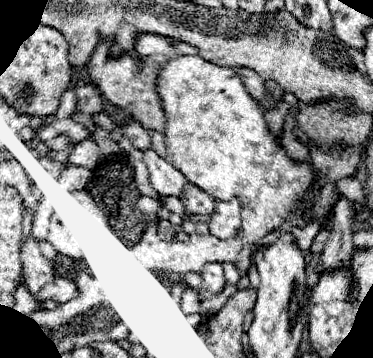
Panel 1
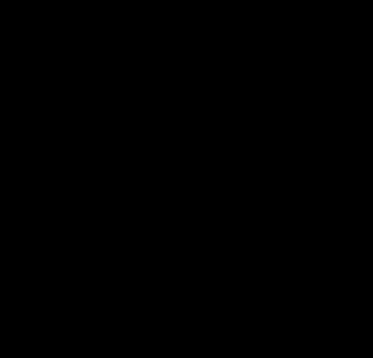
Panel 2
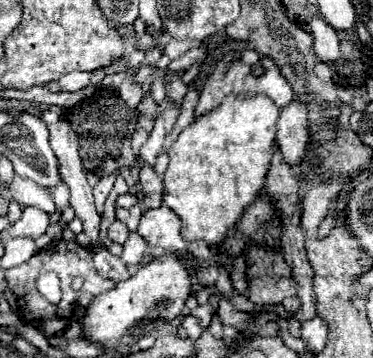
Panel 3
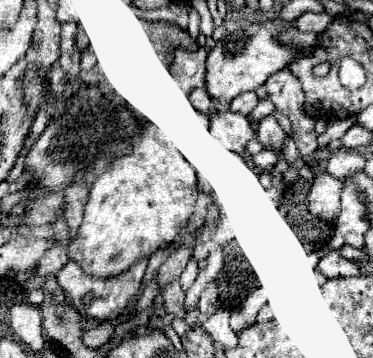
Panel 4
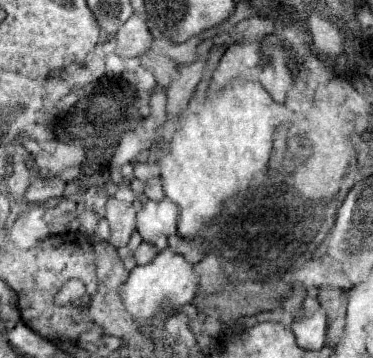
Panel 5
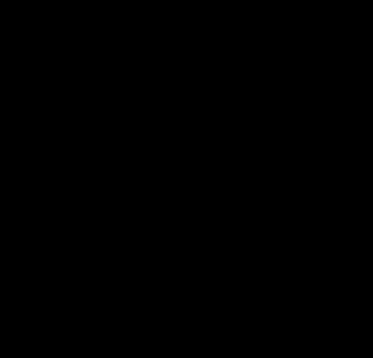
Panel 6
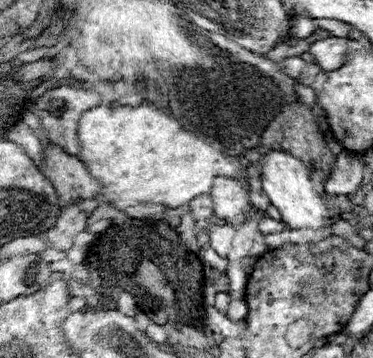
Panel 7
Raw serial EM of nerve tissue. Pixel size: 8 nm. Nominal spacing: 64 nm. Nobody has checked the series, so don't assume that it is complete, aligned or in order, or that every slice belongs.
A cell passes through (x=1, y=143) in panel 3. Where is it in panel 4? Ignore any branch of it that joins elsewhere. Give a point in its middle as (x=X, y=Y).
(x=362, y=205)

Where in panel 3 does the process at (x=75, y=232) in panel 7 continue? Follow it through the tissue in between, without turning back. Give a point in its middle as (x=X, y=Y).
(x=177, y=92)

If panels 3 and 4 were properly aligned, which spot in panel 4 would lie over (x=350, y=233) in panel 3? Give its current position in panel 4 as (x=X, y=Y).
(x=5, y=134)

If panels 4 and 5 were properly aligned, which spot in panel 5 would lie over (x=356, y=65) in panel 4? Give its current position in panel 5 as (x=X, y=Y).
(x=41, y=290)

